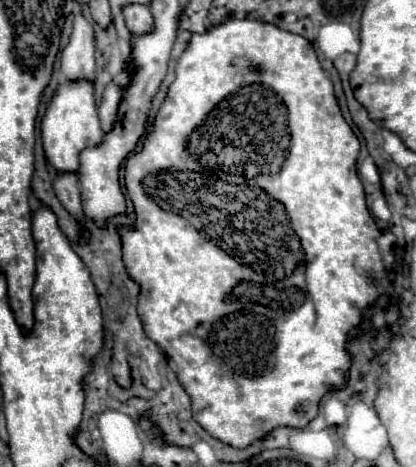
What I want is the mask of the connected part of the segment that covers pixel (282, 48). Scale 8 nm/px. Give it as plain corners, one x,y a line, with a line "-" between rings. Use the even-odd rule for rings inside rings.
244,17
244,19
230,19
230,21
224,21
222,25
216,25
214,29
210,29
208,33
202,33
202,35
194,35
190,39
190,45
186,47
186,51
182,53
182,57
178,59
178,65
176,65
176,79
174,83
170,85
168,89
168,95
156,115
156,121
154,121
154,131
150,137
144,139
144,149
142,153
136,153
128,159
126,163
126,191
134,203
134,209
138,213
138,223
136,223
136,229
122,229
120,235
122,235
122,247
124,247
124,263
126,263
126,269
128,269
128,275
142,287
140,289
140,299
138,299
138,313
142,317
142,323
144,323
144,331
146,335
158,343
166,353
168,357
176,363
178,367
178,379
180,383
184,385
184,389
188,391
190,399
192,399
192,413
194,413
194,419
216,439
220,439
222,443
228,443
236,449
244,449
248,447
252,441
256,439
264,439
268,433
272,433
274,429
278,427
296,427
296,429
302,429
306,427
316,415
318,415
318,403
322,399
322,395
326,395
328,391
334,391
334,389
342,389
346,385
346,373
340,369
340,365
350,365
350,359
352,355
348,353
346,349
346,343
348,343
348,337
350,337
350,331
352,327
360,327
362,325
362,319
364,319
364,309
374,305
376,299
380,295
384,295
390,287
390,277
388,277
388,271
386,271
386,265
382,261
382,253
380,253
380,247
376,243
376,239
382,235
382,231
378,229
374,217
370,215
368,207
366,207
366,199
364,199
364,189
362,189
362,183
358,179
358,173
356,173
356,157
360,153
360,141
356,137
356,133
352,131
352,127
346,123
344,115
342,115
342,109
338,105
338,97
334,93
334,85
332,81
324,75
324,69
320,67
320,61
314,53
314,45
300,37
300,35
294,35
294,33
288,33
288,31
282,31
278,29
276,25
270,25
270,23
262,23
262,21
256,21
256,19
250,19
250,17
-
238,57
244,57
250,61
250,67
238,67
234,65
234,61
-
276,203
280,207
284,207
286,211
276,211
-
372,271
380,271
382,273
382,279
376,279
376,275
-
296,277
304,277
304,297
308,293
308,297
302,301
302,297
298,299
298,295
292,295
292,297
280,297
280,289
296,289
-
214,323
216,323
216,339
208,339
212,335
212,329
214,329

